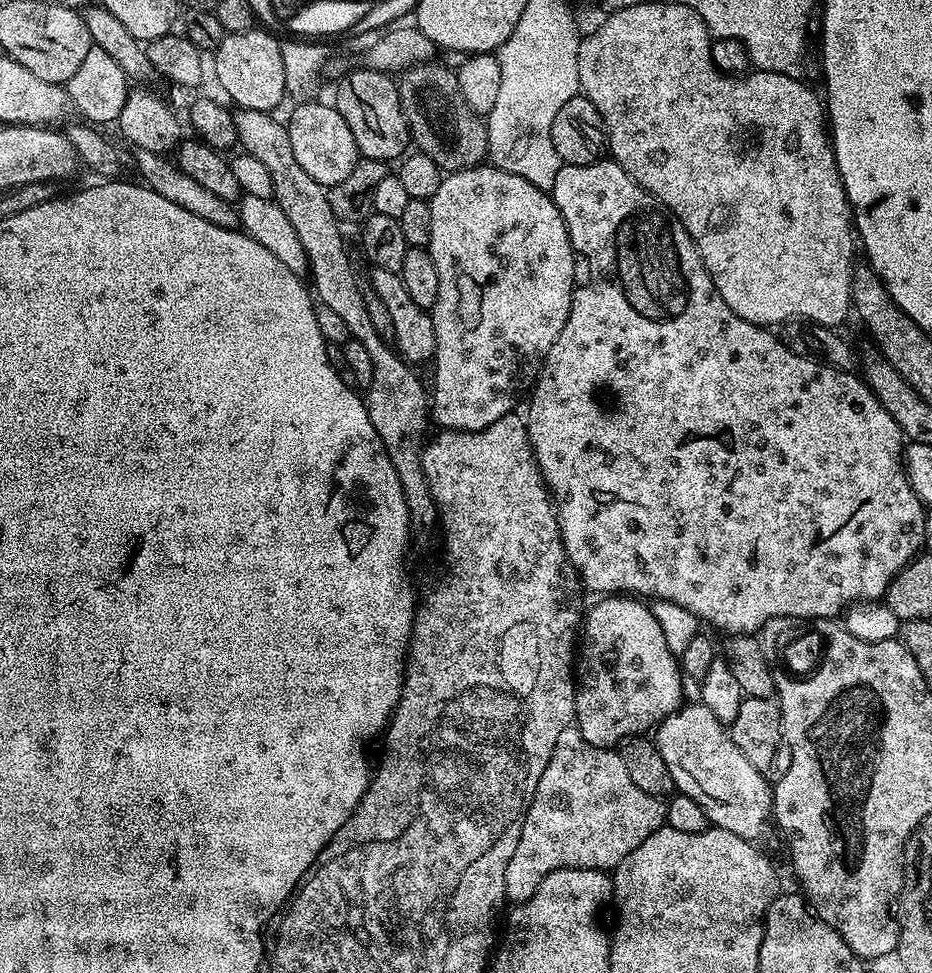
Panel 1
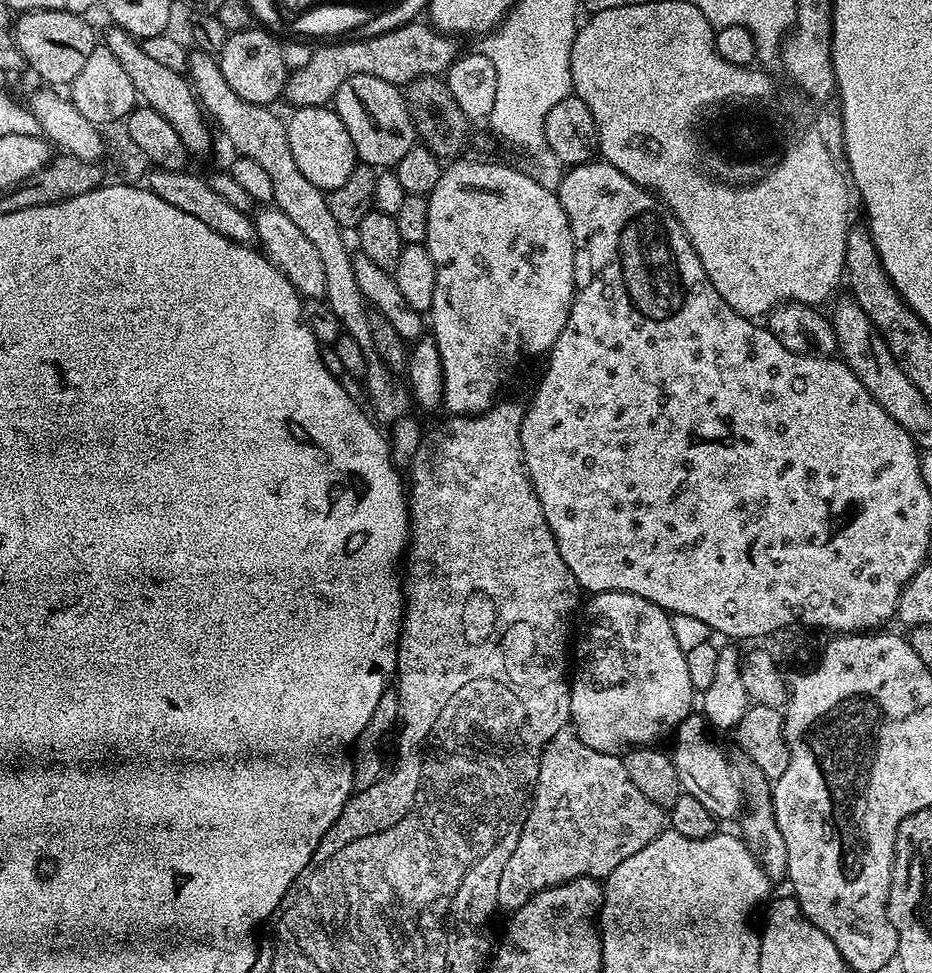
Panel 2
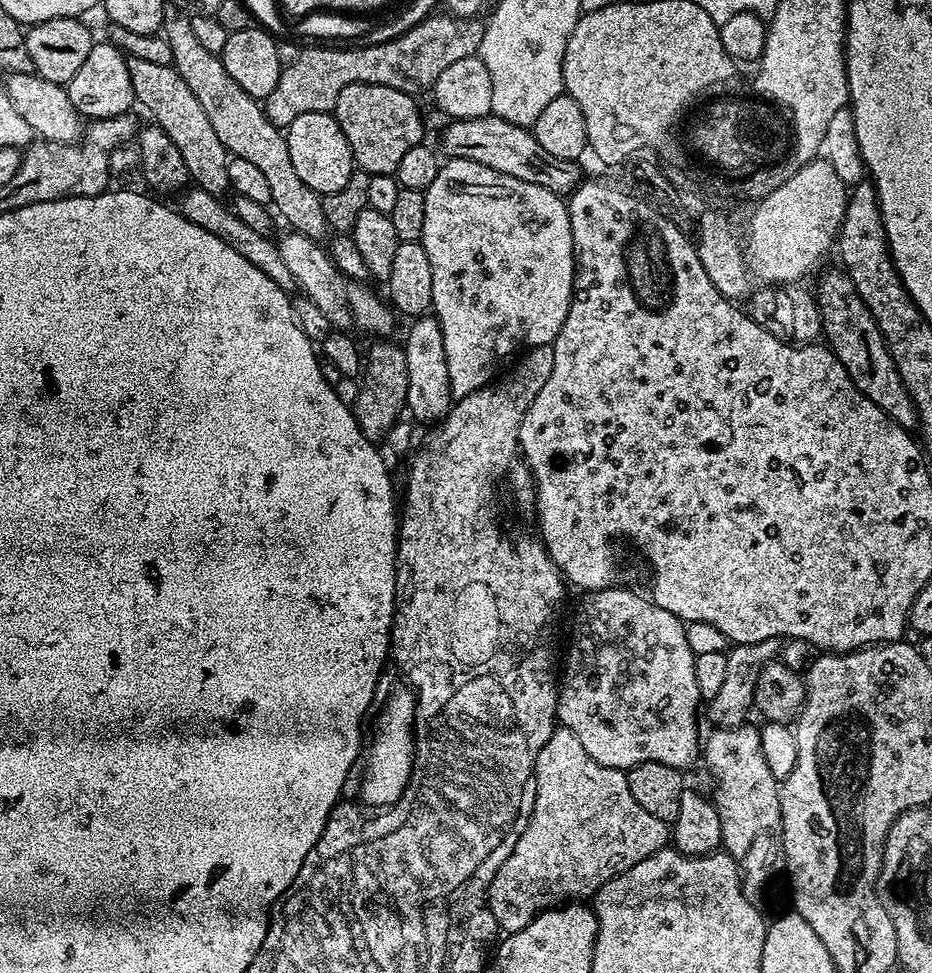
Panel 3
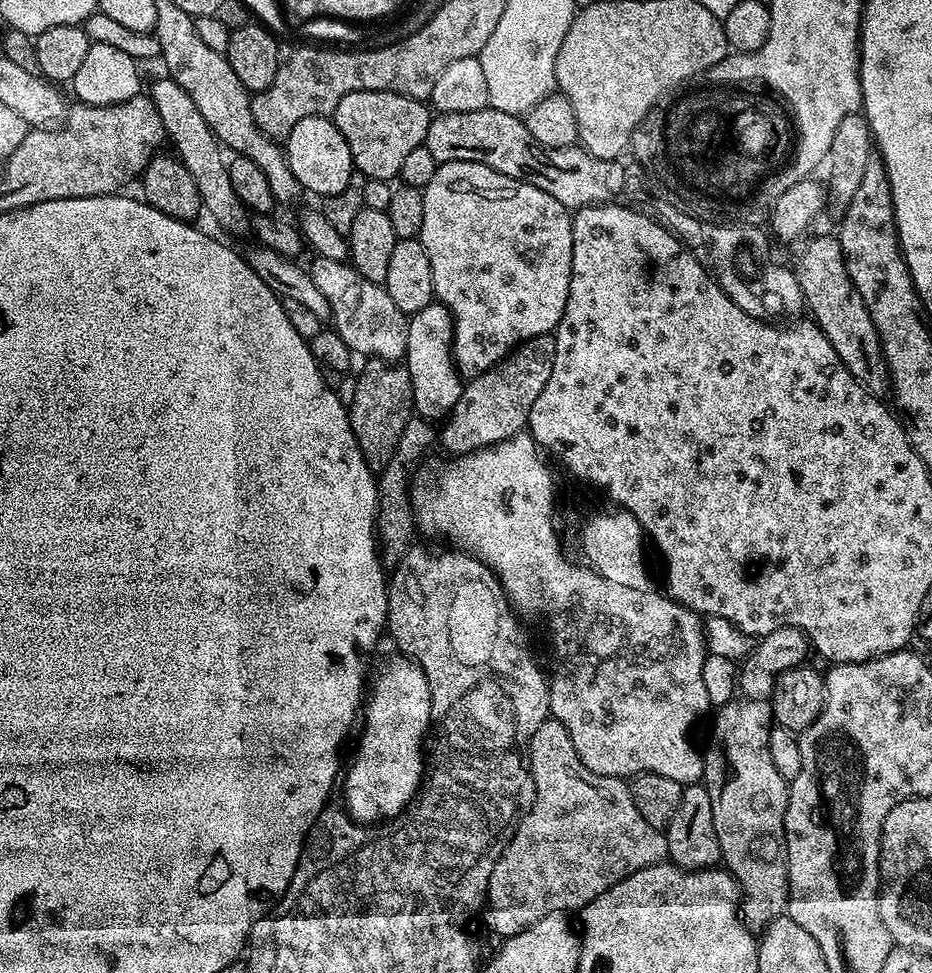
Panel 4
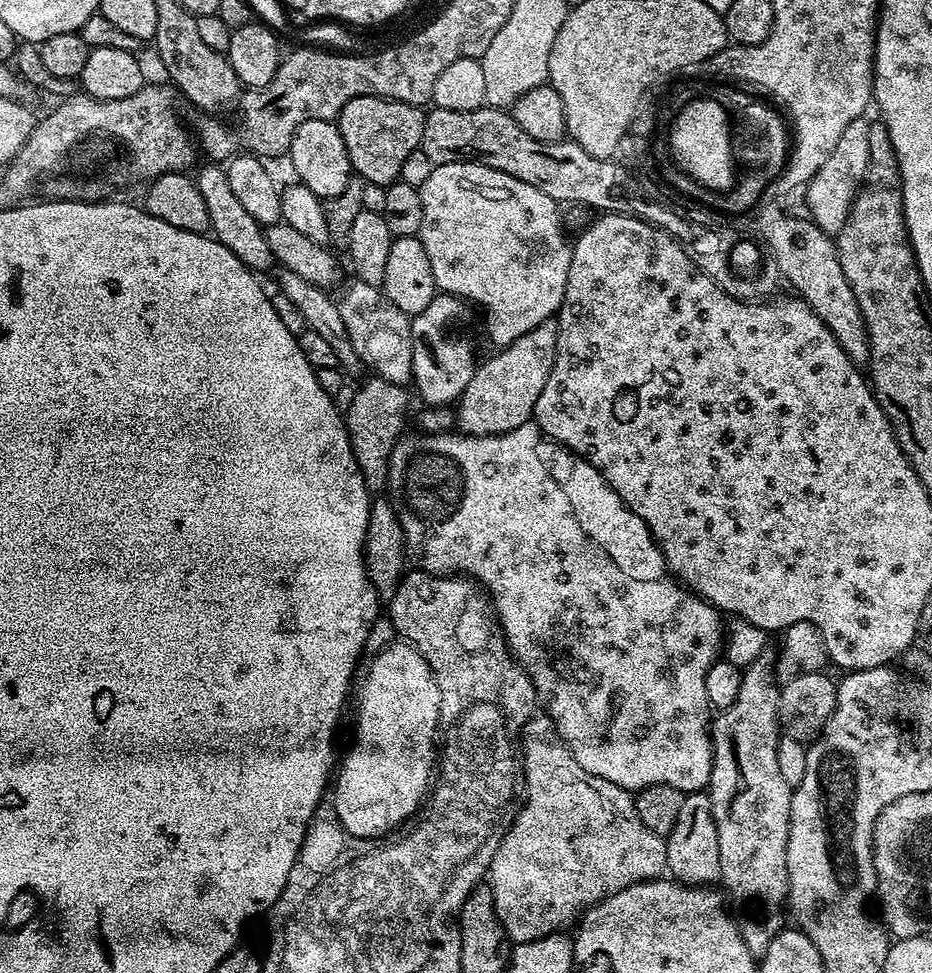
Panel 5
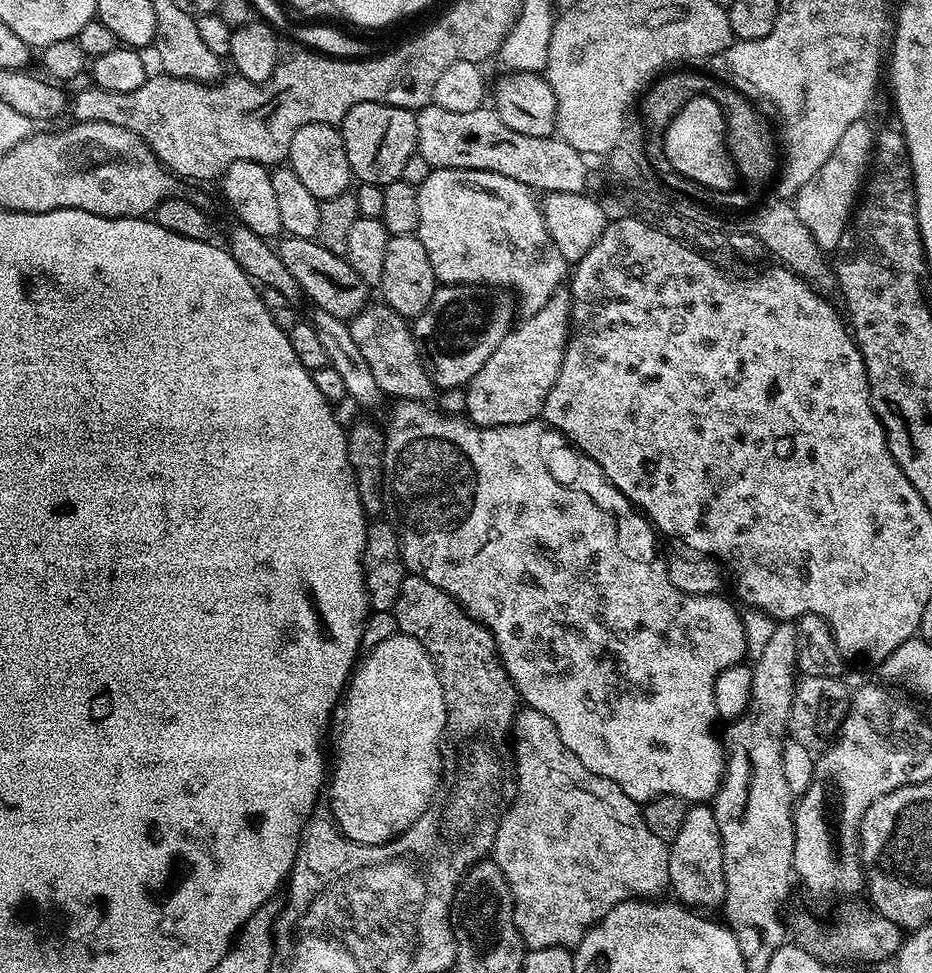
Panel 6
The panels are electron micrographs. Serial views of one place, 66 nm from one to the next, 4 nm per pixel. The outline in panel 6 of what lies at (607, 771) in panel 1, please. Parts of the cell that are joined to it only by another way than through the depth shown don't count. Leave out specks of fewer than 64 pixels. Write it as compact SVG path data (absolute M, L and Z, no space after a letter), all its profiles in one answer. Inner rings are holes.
M527 706L521 707L517 711L516 718L512 721L510 751L514 757L514 795L505 807L504 815L500 818L498 834L495 842L492 843L491 855L508 883L509 894L512 898L513 922L516 924L523 943L529 949L575 945L588 928L597 920L601 920L615 904L621 904L623 900L656 898L663 893L660 892L663 888L665 891L669 887L668 844L646 826L641 805L637 801L631 800L614 782L610 782L610 778L602 778L598 774L586 770L586 766L582 766L582 762L578 762L578 758L574 758L574 754L570 754L570 750L566 750L562 738L558 738L558 730L554 730L554 722L550 722L550 718L546 718L546 714Z

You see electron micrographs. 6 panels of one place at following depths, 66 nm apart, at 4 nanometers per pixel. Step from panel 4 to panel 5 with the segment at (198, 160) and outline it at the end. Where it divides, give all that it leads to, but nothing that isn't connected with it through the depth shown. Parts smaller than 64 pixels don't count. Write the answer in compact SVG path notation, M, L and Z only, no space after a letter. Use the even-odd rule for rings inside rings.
M204 162L204 165L202 164L195 169L194 179L198 186L198 194L202 194L202 198L206 201L206 211L210 213L211 235L222 246L226 246L226 250L230 250L230 254L234 254L253 272L263 274L268 267L273 267L274 264L270 254L270 246L266 246L264 228L247 213L238 202L238 198L230 191L227 171L216 162Z

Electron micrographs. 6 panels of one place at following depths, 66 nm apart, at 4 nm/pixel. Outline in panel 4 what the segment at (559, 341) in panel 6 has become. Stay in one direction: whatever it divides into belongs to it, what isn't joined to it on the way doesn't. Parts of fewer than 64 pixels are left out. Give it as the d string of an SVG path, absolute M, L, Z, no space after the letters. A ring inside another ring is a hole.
M555 335L535 336L508 353L496 367L464 384L458 402L452 407L446 423L438 432L438 440L448 454L476 452L516 436L527 425L530 406L542 394L546 378L550 378L554 358Z

